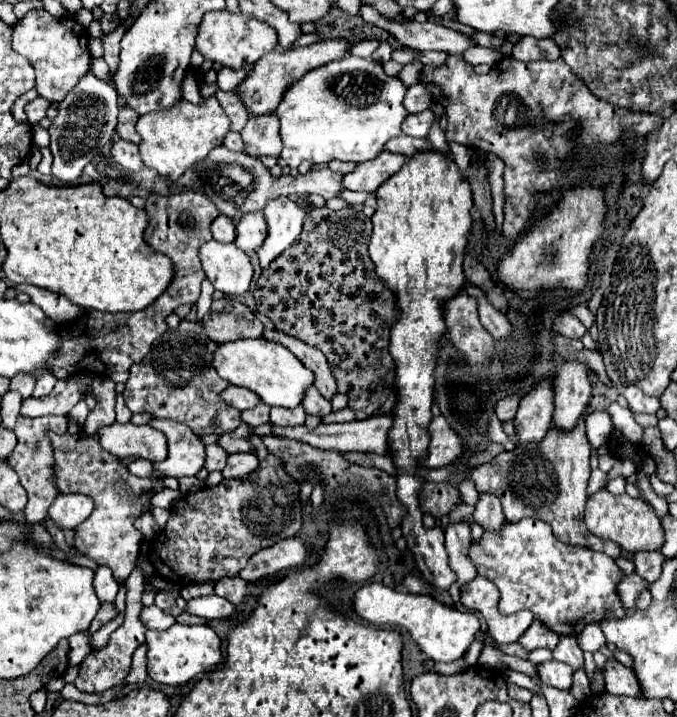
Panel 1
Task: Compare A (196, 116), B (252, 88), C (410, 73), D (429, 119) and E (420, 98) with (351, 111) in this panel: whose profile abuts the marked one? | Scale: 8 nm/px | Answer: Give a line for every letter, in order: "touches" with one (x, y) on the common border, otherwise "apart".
A: apart
B: touches (301, 78)
C: touches (403, 81)
D: touches (403, 123)
E: touches (404, 102)

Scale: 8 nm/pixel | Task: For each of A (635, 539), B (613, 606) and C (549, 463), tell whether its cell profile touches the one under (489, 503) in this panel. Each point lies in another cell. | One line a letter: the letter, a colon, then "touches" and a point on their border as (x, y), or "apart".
A: apart
B: touches (497, 529)
C: touches (499, 500)

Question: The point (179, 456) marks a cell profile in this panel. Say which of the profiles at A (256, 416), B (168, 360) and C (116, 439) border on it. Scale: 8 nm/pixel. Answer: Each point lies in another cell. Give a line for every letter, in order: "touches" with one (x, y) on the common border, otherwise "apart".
A: apart
B: touches (180, 422)
C: touches (167, 441)

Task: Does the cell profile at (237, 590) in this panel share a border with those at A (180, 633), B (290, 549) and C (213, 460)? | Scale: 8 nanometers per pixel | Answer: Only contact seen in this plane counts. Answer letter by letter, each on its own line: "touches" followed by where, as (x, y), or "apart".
A: apart
B: touches (243, 578)
C: apart

